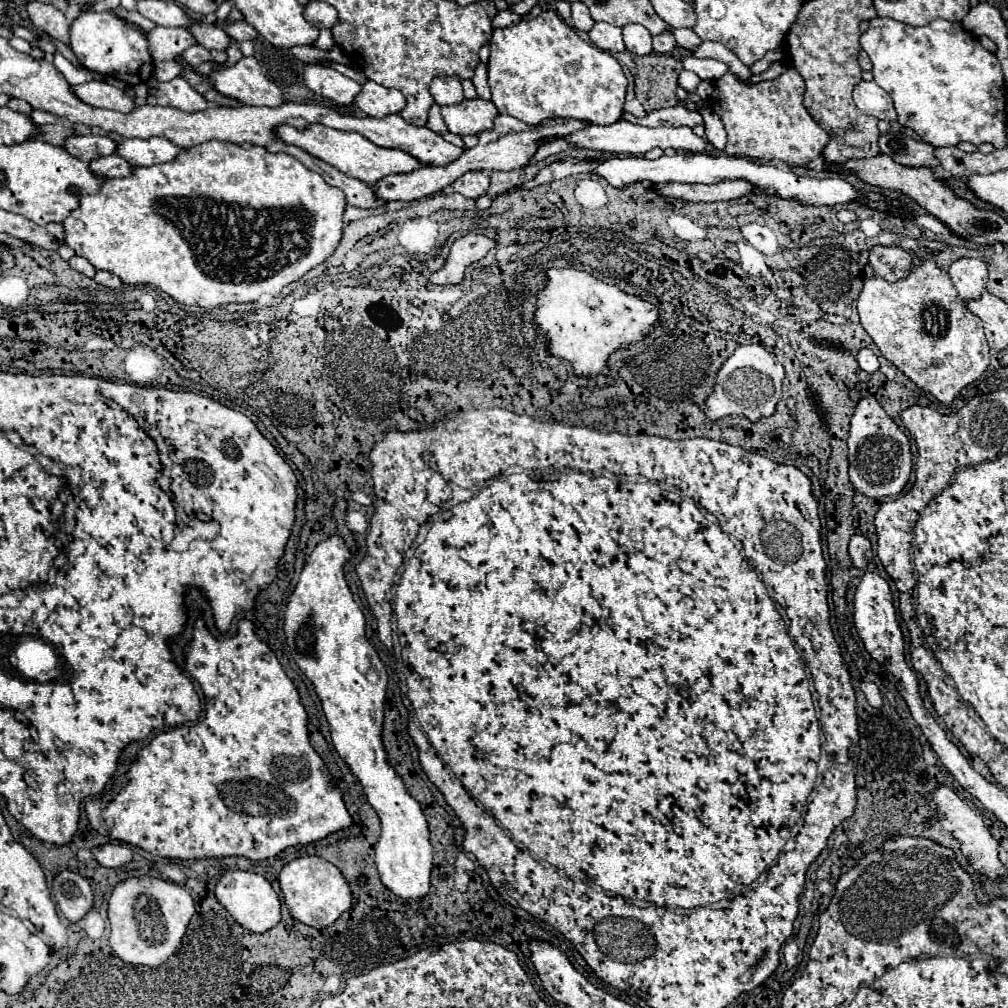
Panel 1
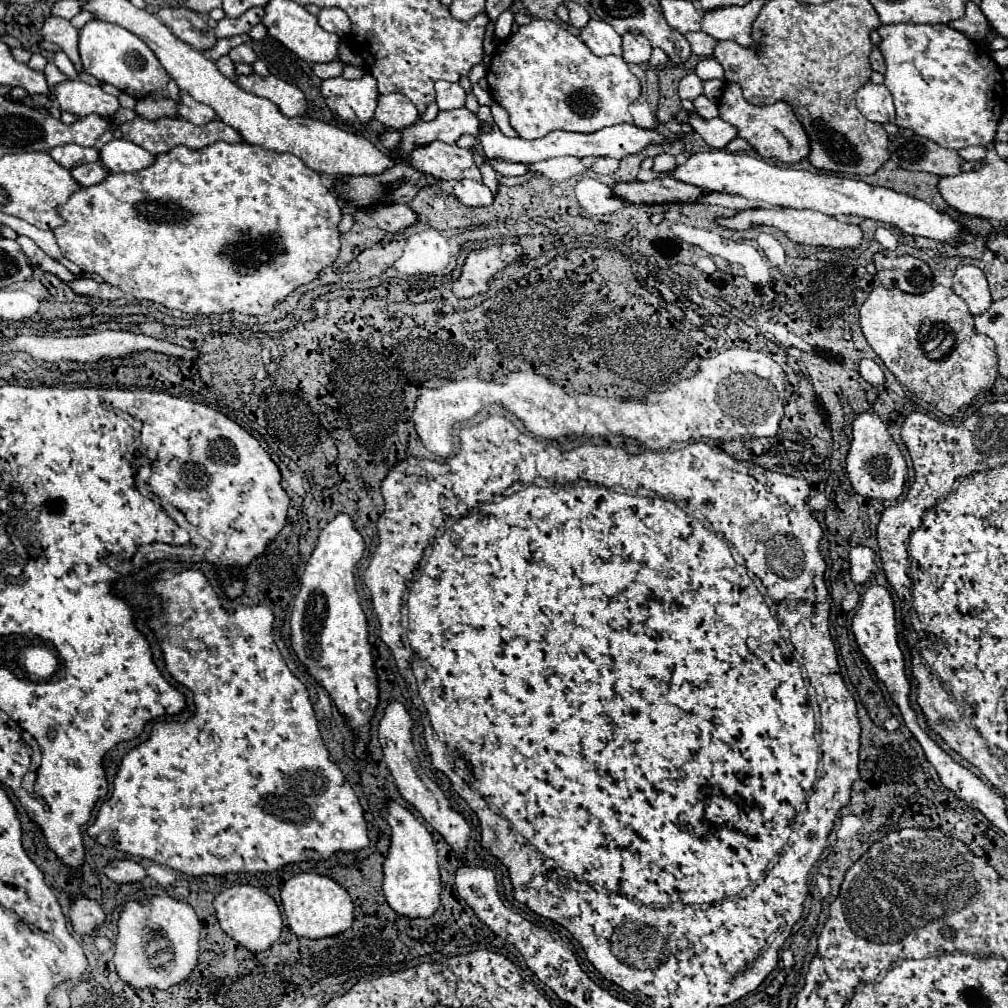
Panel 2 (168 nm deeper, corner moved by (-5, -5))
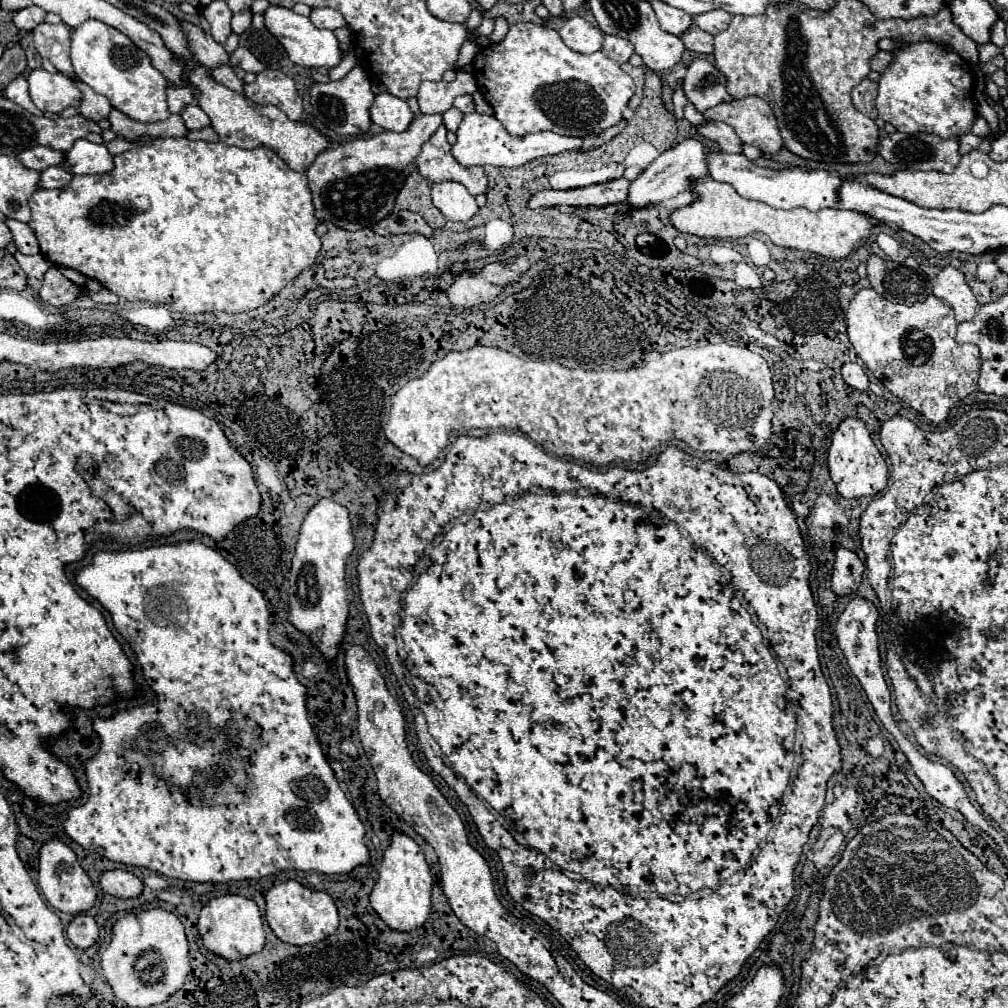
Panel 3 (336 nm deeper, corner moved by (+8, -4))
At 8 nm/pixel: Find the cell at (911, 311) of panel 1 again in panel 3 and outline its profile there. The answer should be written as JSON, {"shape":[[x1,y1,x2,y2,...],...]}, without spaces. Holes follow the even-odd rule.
{"shape":[[861,289,847,307,847,335,865,367,927,421,941,423,951,407,977,389,979,349,955,341,957,321,943,299,929,295,913,307,893,305,873,289]]}

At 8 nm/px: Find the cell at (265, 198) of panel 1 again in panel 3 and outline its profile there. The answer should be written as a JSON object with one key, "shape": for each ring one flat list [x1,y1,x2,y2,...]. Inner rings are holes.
{"shape":[[151,139,145,145,137,145,117,157,113,157,113,171,105,175,81,175,73,177,69,185,63,189,37,189,29,197,31,207,31,221,29,227,33,229,41,255,51,261,57,267,67,267,73,271,79,271,85,277,97,279,103,287,117,293,119,297,127,301,151,301,167,305,171,311,179,313,203,313,203,311,251,311,259,305,265,305,273,295,277,295,289,281,293,281,305,267,311,267,317,259,317,253,321,249,321,241,315,233,315,227,319,221,313,215,313,203,311,203,311,191,307,185,305,173,297,173,287,167,283,159,279,159,271,149,257,147,257,149,239,149,225,145,221,141,217,143,205,143,205,141,191,141,191,139]]}

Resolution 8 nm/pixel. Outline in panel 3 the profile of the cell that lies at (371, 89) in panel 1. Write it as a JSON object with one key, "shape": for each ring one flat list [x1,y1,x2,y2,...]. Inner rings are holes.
{"shape":[[391,93,377,95,371,107,373,123,387,131,405,131,411,125,413,117,415,115,411,113,409,105]]}

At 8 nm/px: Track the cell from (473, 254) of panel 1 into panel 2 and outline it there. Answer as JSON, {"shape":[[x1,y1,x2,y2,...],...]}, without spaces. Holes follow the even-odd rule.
{"shape":[[500,244,472,250,462,266,460,278,452,286,454,296,470,298,478,292,486,292,488,280,518,256,522,256,520,244]]}

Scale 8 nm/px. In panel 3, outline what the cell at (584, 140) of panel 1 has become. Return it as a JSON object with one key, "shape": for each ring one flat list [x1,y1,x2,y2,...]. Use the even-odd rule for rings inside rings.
{"shape":[[469,113,463,117,463,121,457,129,457,143,451,145,451,155,463,167,473,167,473,165,519,167,537,157,547,157,547,155,555,155,561,151,579,149,581,145,583,145,583,139,579,139,579,137,561,137,551,131,541,131,541,133,523,135,523,137,511,137,495,117,481,115,481,113]]}

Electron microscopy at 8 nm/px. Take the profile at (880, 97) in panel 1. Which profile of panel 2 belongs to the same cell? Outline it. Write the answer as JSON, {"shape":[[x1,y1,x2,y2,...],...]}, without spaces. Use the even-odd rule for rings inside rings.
{"shape":[[872,82,864,84,856,92,856,104,862,116,870,122,878,122,878,124,894,122,894,116,896,116,894,102,884,84,872,84]]}

